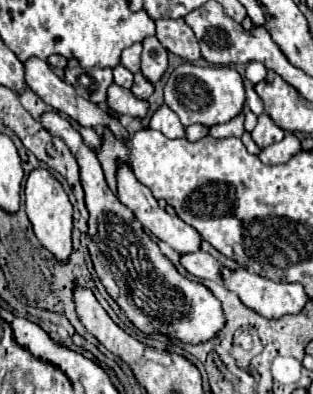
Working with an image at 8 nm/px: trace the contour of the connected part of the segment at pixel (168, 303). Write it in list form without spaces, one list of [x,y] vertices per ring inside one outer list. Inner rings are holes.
[[[46,112],[40,116],[40,122],[50,134],[60,136],[78,160],[80,180],[86,194],[86,208],[90,212],[88,250],[106,292],[116,300],[128,320],[144,334],[158,332],[190,344],[210,340],[226,322],[220,300],[216,300],[204,284],[186,280],[186,276],[182,276],[160,252],[156,242],[136,222],[132,210],[122,206],[120,200],[112,194],[96,154],[84,144],[82,136],[70,126],[66,118],[62,118],[58,112]]]

